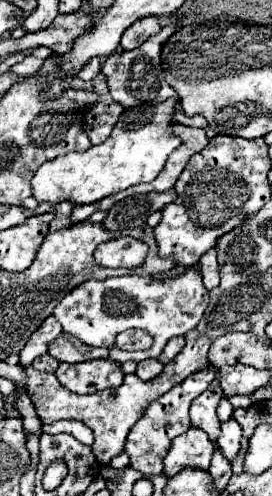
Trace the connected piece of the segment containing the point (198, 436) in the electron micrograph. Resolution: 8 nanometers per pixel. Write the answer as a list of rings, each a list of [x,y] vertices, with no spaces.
[[[190,427],[186,433],[178,435],[172,441],[172,447],[164,459],[164,475],[170,477],[172,473],[178,473],[184,465],[208,469],[212,453],[214,443],[208,439],[208,433],[198,427]]]

